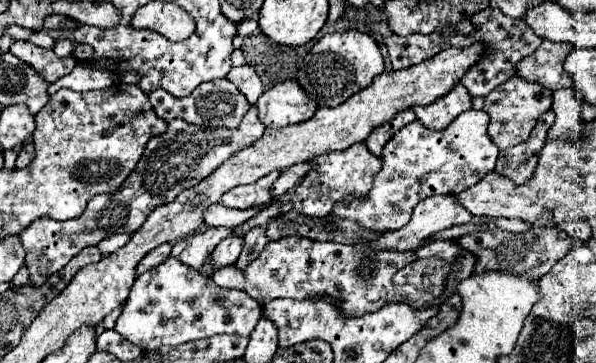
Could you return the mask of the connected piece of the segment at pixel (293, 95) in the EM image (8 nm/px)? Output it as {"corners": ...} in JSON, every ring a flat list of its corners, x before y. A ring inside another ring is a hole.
{"corners":[[280,82,266,90,258,102,258,116,266,128,284,128,306,122,318,110,316,100,308,98,298,82]]}

